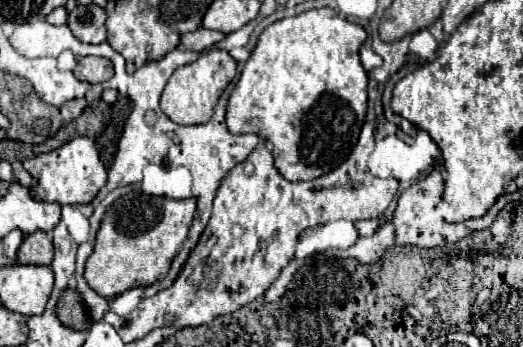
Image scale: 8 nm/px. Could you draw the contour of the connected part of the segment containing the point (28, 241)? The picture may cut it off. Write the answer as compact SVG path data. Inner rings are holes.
M35 231L27 235L17 251L17 263L25 265L49 265L53 261L53 243L47 233Z

